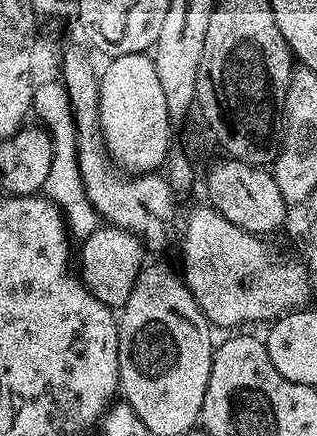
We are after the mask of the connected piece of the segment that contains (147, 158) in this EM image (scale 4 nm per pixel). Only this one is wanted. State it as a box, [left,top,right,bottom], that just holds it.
[100,54,173,174]

